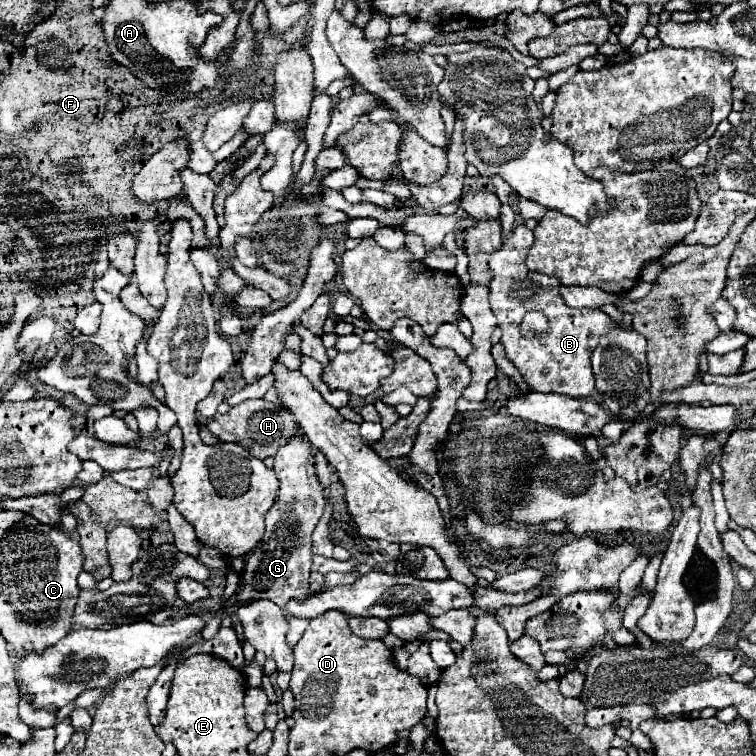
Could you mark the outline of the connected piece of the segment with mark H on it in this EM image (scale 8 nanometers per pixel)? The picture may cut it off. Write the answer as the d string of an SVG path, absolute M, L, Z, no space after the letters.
M248 399L242 401L236 407L230 407L230 411L226 415L216 413L216 417L212 417L212 421L204 421L204 427L218 437L218 441L232 441L232 443L240 443L244 449L248 449L252 455L256 455L258 459L266 459L266 457L274 457L276 451L280 449L280 445L286 445L292 437L300 437L302 431L296 425L296 419L292 417L292 413L288 413L288 409L274 405L266 399Z

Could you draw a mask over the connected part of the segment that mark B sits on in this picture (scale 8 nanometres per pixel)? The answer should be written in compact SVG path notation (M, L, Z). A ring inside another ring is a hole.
M520 223L512 227L500 249L490 257L490 269L494 273L490 281L490 307L502 329L500 343L532 391L590 397L594 391L594 373L590 367L592 349L598 345L600 335L616 325L600 309L570 309L558 293L558 279L530 271L524 261L532 241L532 231L526 223ZM528 311L542 311L548 319L548 329L542 333L522 333L520 323Z

